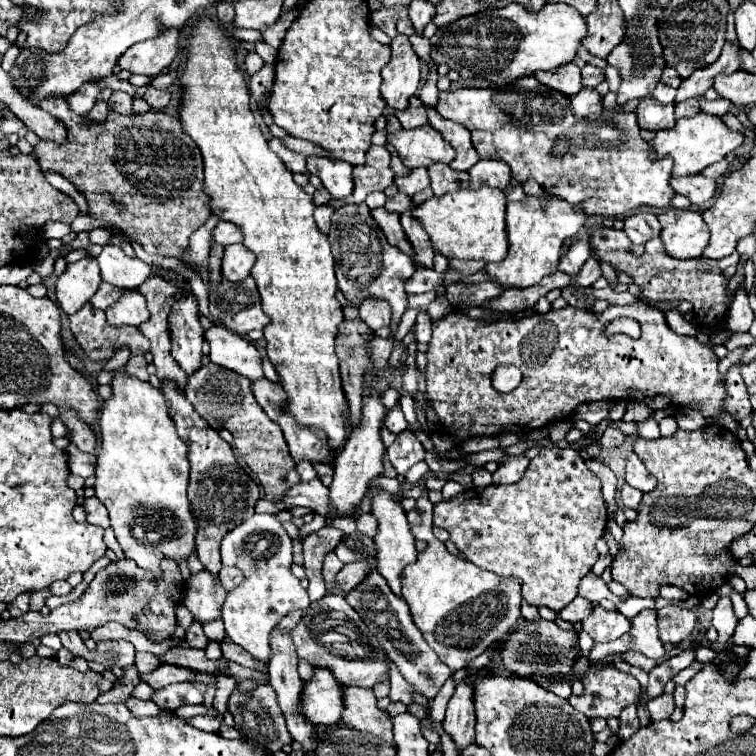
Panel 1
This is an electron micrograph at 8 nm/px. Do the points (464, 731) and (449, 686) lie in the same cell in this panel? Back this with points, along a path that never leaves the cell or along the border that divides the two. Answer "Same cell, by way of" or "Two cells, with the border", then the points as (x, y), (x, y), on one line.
Two cells, with the border (442, 723), (444, 721), (444, 718), (446, 717), (448, 702), (450, 702), (450, 698), (452, 698), (452, 696), (454, 695), (457, 686)

